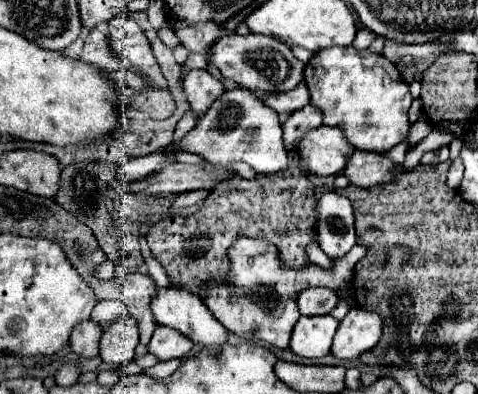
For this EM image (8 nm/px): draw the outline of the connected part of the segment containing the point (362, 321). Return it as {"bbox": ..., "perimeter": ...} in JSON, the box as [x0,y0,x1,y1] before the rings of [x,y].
{"bbox":[331,307,381,361],"perimeter":[[[353,307],[337,329],[331,353],[337,359],[353,361],[363,351],[373,349],[379,337],[381,337],[381,317],[377,313]]]}

